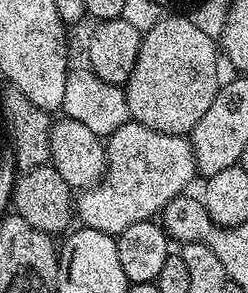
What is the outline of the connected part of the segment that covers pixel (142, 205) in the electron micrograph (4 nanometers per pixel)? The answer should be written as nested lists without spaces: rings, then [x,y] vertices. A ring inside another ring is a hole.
[[[129,122],[106,137],[104,177],[75,197],[74,212],[83,227],[117,237],[126,226],[134,226],[134,222],[159,217],[165,206],[197,176],[191,139],[158,134],[158,130]]]

